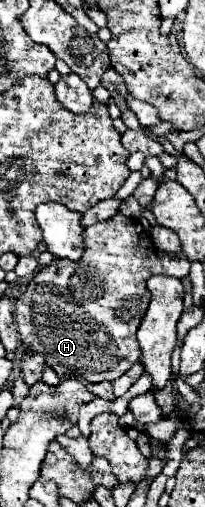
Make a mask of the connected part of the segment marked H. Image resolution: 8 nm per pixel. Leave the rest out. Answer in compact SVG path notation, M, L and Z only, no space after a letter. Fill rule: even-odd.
M116 214L106 222L98 222L84 230L84 254L78 262L56 260L48 266L42 266L36 276L30 280L26 292L16 300L16 324L22 342L22 350L34 350L44 354L46 364L62 378L86 380L92 384L112 382L120 378L132 364L140 362L140 346L136 342L136 330L146 314L150 292L146 288L146 280L154 274L170 274L170 266L174 266L172 256L162 254L150 242L148 232L144 232L140 220L126 218L124 214ZM160 262L164 264L164 272L160 270Z

